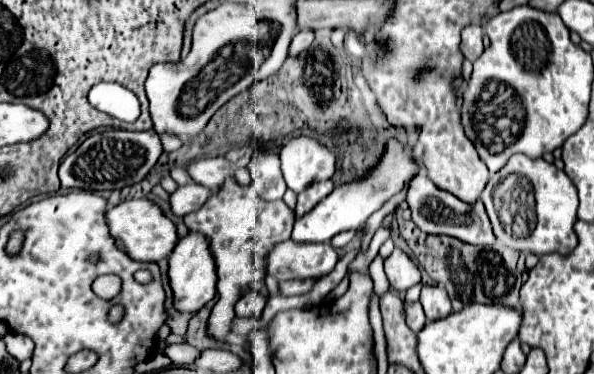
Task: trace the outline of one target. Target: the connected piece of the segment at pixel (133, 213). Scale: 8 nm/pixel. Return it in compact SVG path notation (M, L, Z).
M129 199L107 211L105 223L115 241L121 241L123 251L135 261L159 261L167 259L177 243L175 225L161 213L161 209L149 199Z

